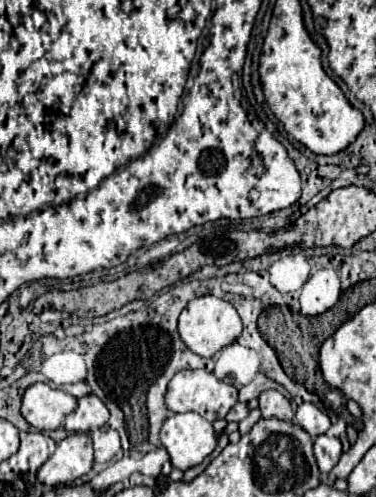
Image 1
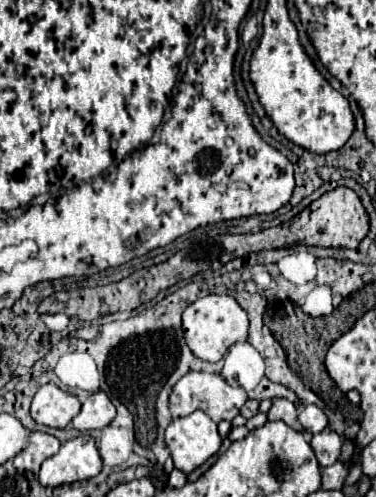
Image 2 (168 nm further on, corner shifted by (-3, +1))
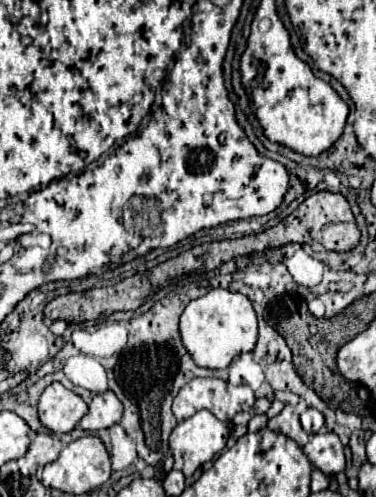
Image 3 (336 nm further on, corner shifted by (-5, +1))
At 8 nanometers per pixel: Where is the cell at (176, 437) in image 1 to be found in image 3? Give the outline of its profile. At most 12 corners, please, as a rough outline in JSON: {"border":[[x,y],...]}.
{"border":[[209,410],[169,438],[175,470],[191,476],[225,448],[229,430]]}

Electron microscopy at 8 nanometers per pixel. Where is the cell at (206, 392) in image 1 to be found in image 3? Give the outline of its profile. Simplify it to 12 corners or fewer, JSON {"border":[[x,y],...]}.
{"border":[[193,378],[173,400],[181,422],[209,410],[231,422],[255,402],[249,386]]}

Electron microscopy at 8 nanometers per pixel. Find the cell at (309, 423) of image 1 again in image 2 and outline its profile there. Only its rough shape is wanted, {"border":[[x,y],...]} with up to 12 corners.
{"border":[[305,406],[299,422],[311,434],[327,428],[321,408]]}

